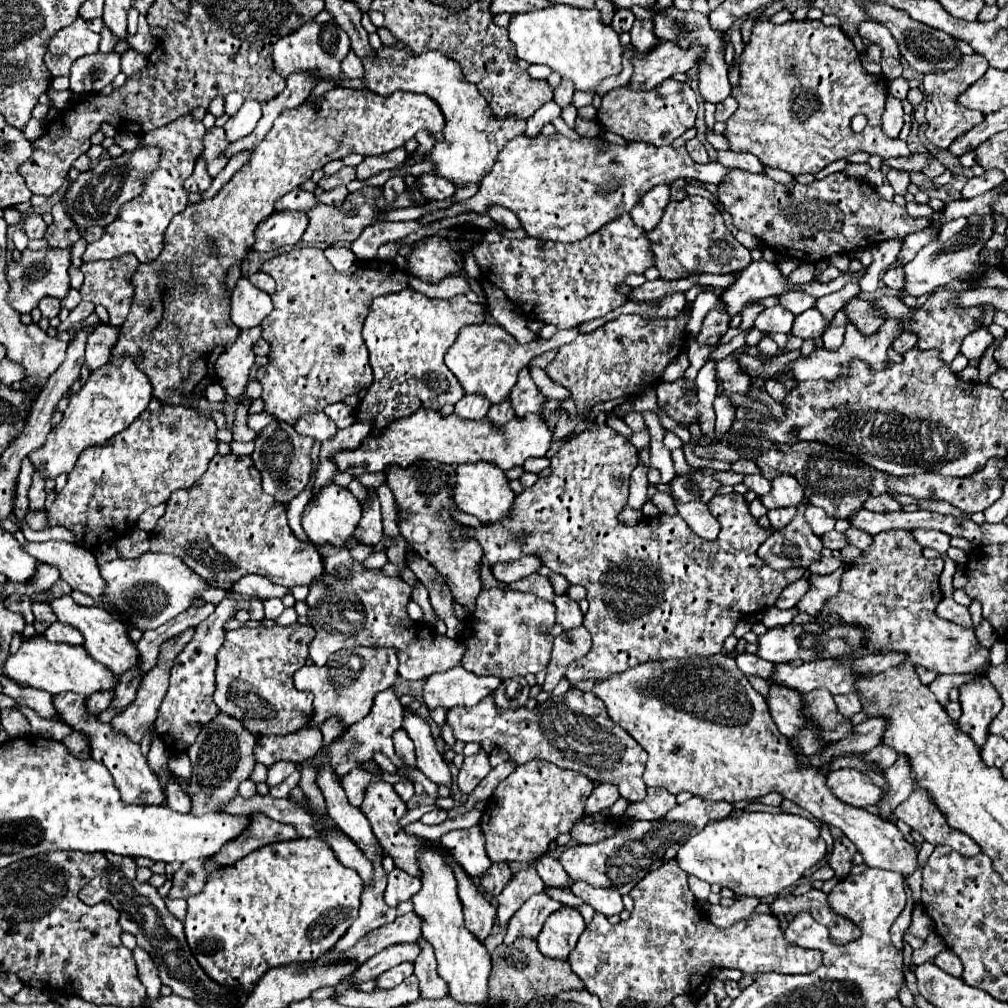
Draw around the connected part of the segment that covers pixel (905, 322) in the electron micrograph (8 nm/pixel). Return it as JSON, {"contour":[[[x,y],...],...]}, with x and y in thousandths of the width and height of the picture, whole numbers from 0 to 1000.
{"contour":[[[930,288],[926,290],[920,300],[912,306],[900,306],[896,302],[894,296],[890,294],[874,294],[870,298],[864,300],[864,306],[874,310],[878,313],[878,317],[890,317],[890,321],[898,327],[898,329],[906,329],[910,333],[910,345],[914,347],[932,347],[932,355],[939,361],[945,359],[945,355],[951,351],[951,343],[955,339],[955,335],[959,331],[963,331],[965,327],[973,325],[975,319],[973,319],[973,313],[975,313],[975,304],[963,304],[963,306],[953,306],[949,304],[949,296],[953,294],[955,290],[945,290],[945,288]]]}

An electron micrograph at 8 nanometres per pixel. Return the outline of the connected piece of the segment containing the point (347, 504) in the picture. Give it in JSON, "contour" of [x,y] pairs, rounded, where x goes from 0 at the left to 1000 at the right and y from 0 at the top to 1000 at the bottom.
{"contour":[[[326,480],[314,490],[313,498],[305,500],[305,504],[301,506],[299,522],[311,540],[314,540],[314,542],[328,540],[328,542],[340,544],[356,520],[358,508],[360,508],[358,498],[344,484],[338,484],[334,480]]]}

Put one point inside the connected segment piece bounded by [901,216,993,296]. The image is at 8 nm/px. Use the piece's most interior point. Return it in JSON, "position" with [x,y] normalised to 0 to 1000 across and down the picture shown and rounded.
{"position":[932,261]}

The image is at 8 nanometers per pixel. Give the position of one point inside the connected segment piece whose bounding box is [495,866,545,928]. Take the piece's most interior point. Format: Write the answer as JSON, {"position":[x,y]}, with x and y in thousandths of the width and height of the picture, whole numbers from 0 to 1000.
{"position":[522,876]}

